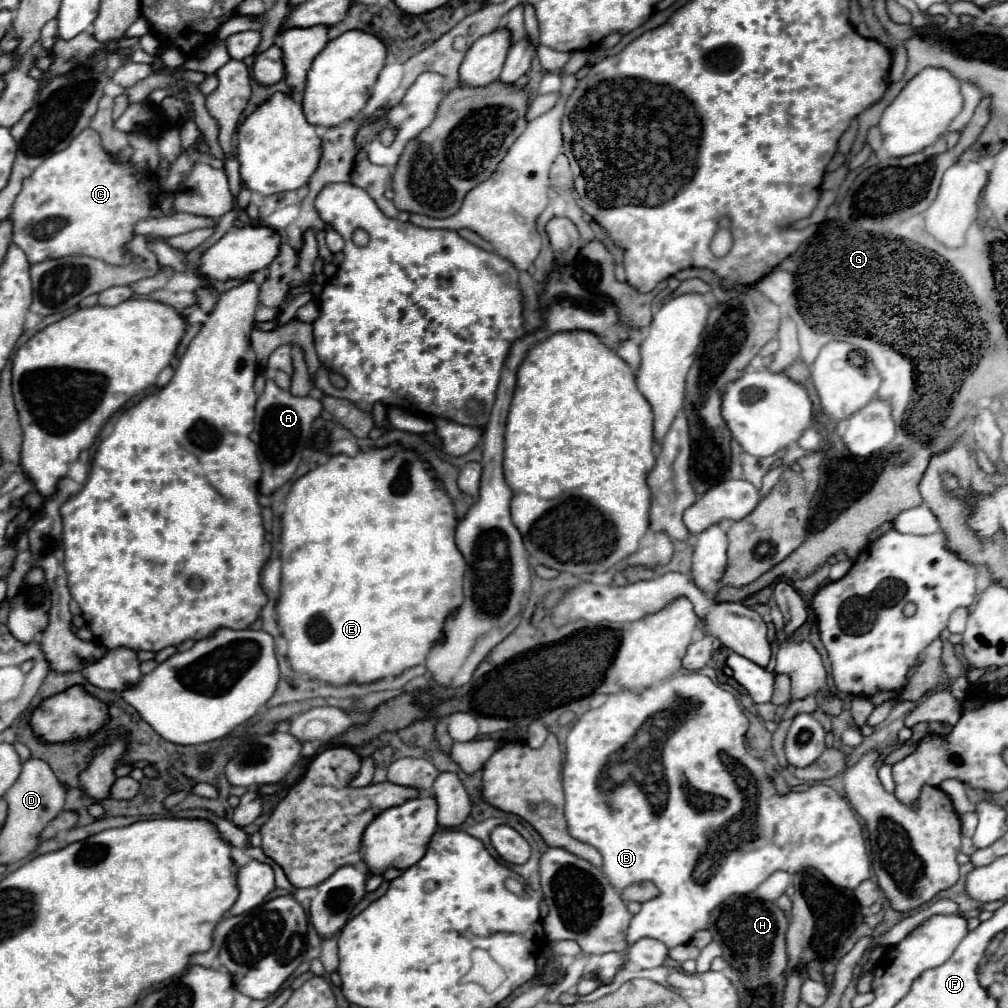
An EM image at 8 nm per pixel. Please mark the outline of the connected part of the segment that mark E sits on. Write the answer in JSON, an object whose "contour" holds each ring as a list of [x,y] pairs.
{"contour":[[[398,444],[388,448],[358,452],[356,456],[332,456],[326,464],[314,468],[312,472],[298,478],[286,498],[286,508],[282,516],[282,586],[280,598],[276,604],[278,624],[282,636],[288,642],[288,662],[296,672],[308,674],[312,680],[320,680],[332,686],[344,684],[370,684],[384,680],[388,676],[400,676],[408,668],[414,668],[426,660],[426,654],[432,646],[444,640],[444,622],[456,612],[463,603],[463,579],[466,572],[466,561],[454,544],[456,514],[450,496],[434,486],[432,476],[422,466],[422,460],[412,450],[402,450]]]}

